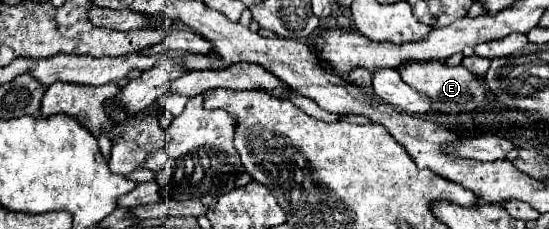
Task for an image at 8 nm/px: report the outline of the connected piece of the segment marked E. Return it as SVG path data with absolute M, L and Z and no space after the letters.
M411 61L411 63L403 63L403 67L399 67L399 75L409 87L423 91L423 95L427 95L431 99L431 105L441 115L451 115L451 113L459 113L459 111L479 111L485 103L485 87L463 65L449 67L439 61L427 61L427 63Z

